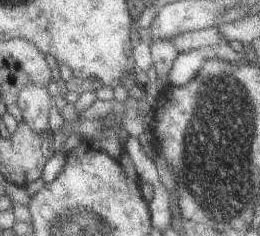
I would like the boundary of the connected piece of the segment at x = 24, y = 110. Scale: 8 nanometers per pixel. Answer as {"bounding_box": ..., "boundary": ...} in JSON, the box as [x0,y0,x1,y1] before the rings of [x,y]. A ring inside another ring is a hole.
{"bounding_box":[16,85,55,134],"boundary":[[[25,85],[16,97],[16,105],[24,120],[35,133],[50,134],[49,110],[55,103],[46,87]]]}

